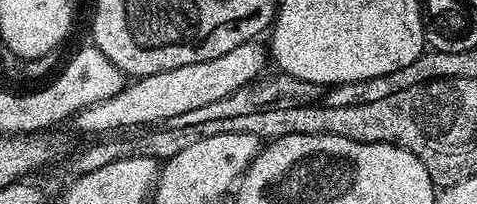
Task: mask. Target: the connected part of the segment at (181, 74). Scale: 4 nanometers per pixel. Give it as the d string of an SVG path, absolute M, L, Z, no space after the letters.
M251 41L244 45L236 45L236 49L232 49L229 53L224 53L220 57L212 57L212 61L200 61L196 65L180 65L180 69L168 69L164 73L152 73L151 75L144 75L135 78L133 81L127 82L120 93L116 93L115 96L110 96L104 101L92 104L91 107L85 107L82 111L79 111L76 115L76 121L78 121L78 127L82 131L110 131L106 133L114 133L117 127L134 127L130 129L142 129L147 125L162 125L169 120L174 120L180 113L191 112L195 108L203 108L204 105L211 104L212 101L218 101L220 98L228 97L234 90L240 89L241 86L248 85L254 79L257 79L267 70L268 67L268 51L265 46L261 47L261 42Z

